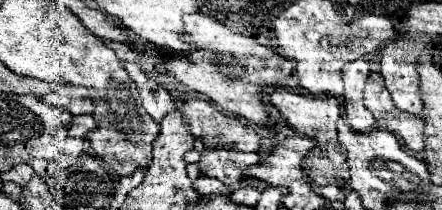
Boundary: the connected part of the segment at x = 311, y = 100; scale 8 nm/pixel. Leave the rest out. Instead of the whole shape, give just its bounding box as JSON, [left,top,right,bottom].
[270,90,342,148]

